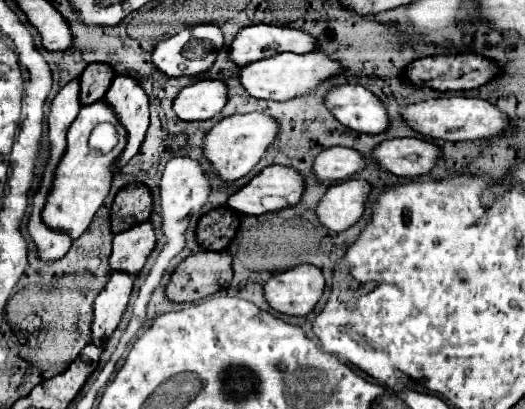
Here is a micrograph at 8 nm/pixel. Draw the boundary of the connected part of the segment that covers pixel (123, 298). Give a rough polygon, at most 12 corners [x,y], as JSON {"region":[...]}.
{"region":[[113,272],[93,304],[93,342],[119,326],[133,276]]}

